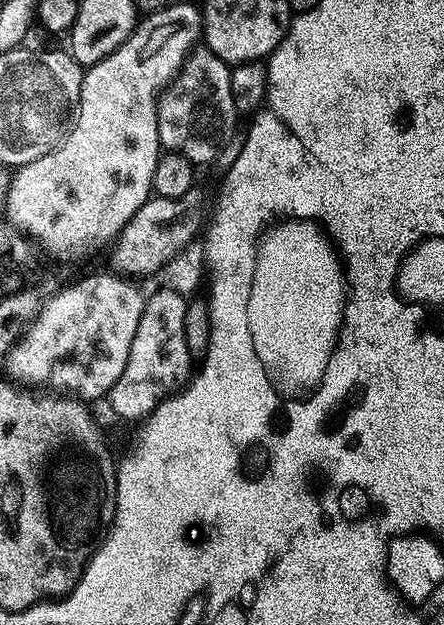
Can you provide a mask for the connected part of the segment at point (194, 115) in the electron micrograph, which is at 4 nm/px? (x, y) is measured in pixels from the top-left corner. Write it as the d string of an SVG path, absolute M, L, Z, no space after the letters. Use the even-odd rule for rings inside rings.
M205 46L191 51L174 79L158 97L158 142L167 153L183 155L194 166L213 165L228 137L235 131L231 65ZM234 128L234 129L233 129Z

